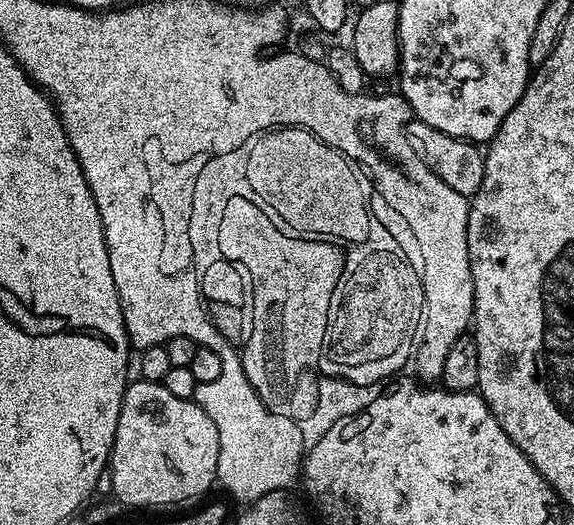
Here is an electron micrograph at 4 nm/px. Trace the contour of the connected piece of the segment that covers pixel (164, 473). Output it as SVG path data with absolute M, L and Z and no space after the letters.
M131 381L124 392L114 446L110 450L108 478L110 474L113 497L126 508L170 506L173 502L186 502L189 498L200 497L210 485L215 485L218 476L220 436L216 432L216 424L197 402L172 396L172 392L168 392L168 388L164 388L160 382L137 381Z

